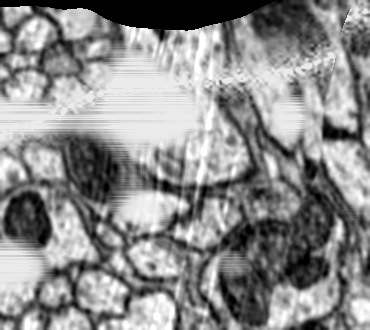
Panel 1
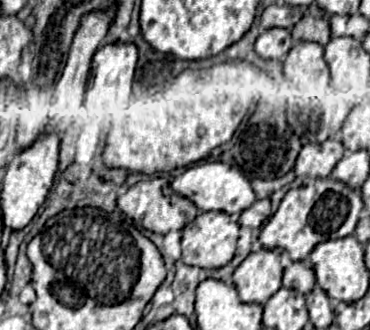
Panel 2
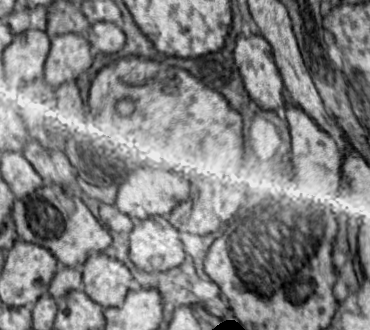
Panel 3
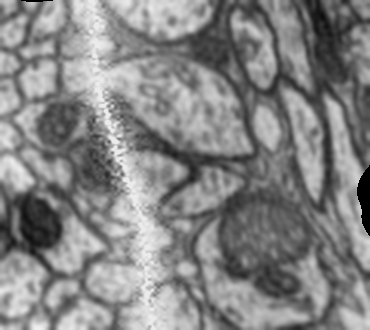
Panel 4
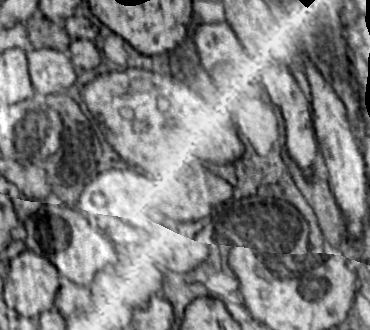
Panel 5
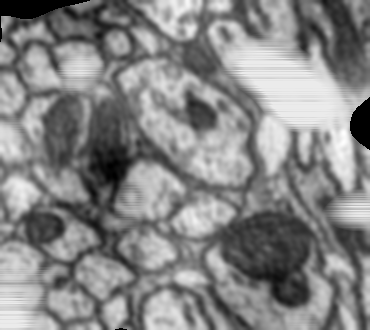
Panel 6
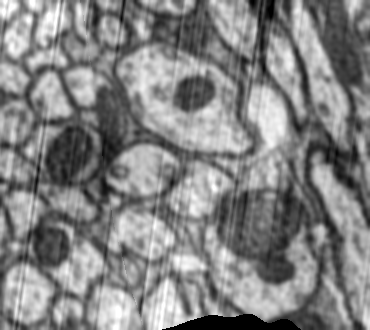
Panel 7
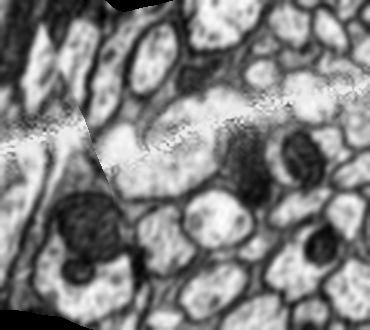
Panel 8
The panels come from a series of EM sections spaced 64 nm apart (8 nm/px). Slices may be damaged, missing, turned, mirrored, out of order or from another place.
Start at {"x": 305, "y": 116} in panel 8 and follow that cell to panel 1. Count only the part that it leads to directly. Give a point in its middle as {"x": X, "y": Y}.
{"x": 24, "y": 89}

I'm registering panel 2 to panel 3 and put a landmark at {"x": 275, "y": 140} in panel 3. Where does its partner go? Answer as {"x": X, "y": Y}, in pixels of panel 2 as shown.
{"x": 78, "y": 142}

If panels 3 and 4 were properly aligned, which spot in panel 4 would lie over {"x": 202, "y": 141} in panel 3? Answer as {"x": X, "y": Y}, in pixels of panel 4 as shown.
{"x": 219, "y": 125}

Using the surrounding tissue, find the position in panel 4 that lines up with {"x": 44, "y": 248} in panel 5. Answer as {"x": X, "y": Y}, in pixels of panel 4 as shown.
{"x": 34, "y": 244}

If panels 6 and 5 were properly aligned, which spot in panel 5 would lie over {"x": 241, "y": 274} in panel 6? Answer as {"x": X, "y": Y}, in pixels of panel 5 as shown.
{"x": 268, "y": 272}

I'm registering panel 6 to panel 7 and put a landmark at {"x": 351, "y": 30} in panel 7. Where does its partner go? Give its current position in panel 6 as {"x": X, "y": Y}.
{"x": 362, "y": 44}

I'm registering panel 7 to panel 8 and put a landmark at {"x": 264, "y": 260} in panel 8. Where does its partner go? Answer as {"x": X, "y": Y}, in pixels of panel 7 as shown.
{"x": 107, "y": 254}

